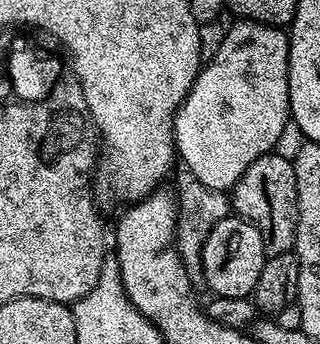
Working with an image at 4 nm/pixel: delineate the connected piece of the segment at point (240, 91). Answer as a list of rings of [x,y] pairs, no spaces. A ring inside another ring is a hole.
[[[240,19],[225,30],[222,49],[201,66],[190,93],[174,117],[176,153],[195,182],[206,185],[211,191],[228,193],[258,157],[277,150],[276,142],[283,137],[284,126],[289,123],[288,31],[255,23],[252,19]]]

